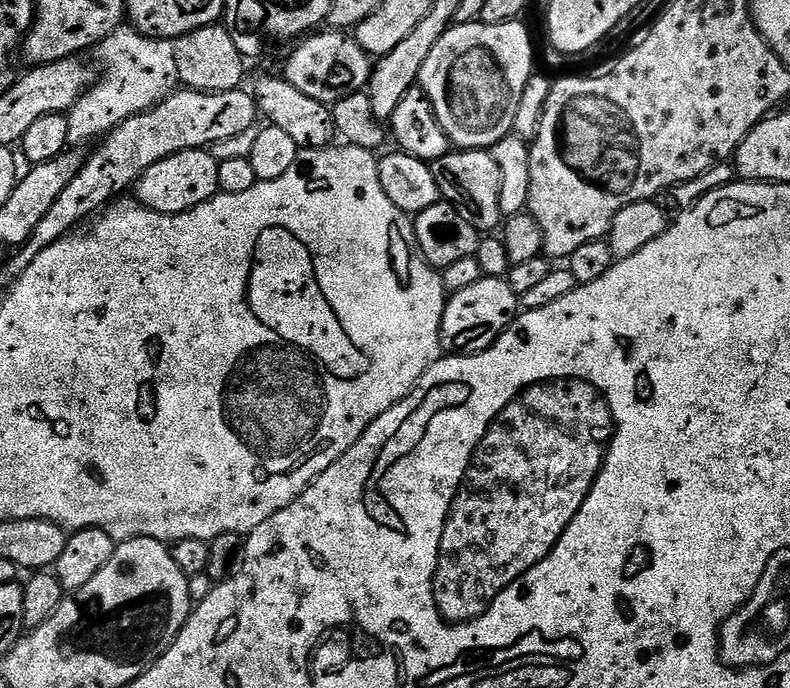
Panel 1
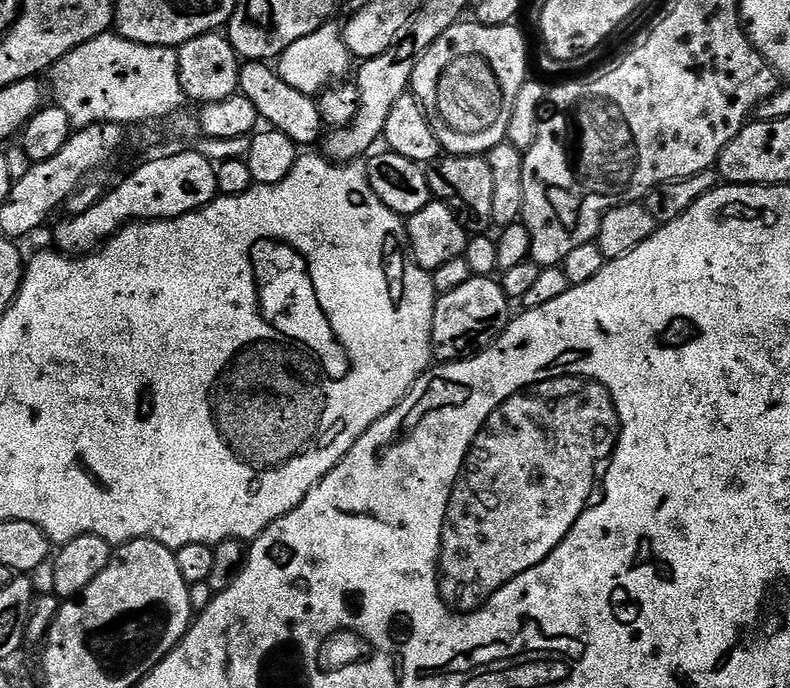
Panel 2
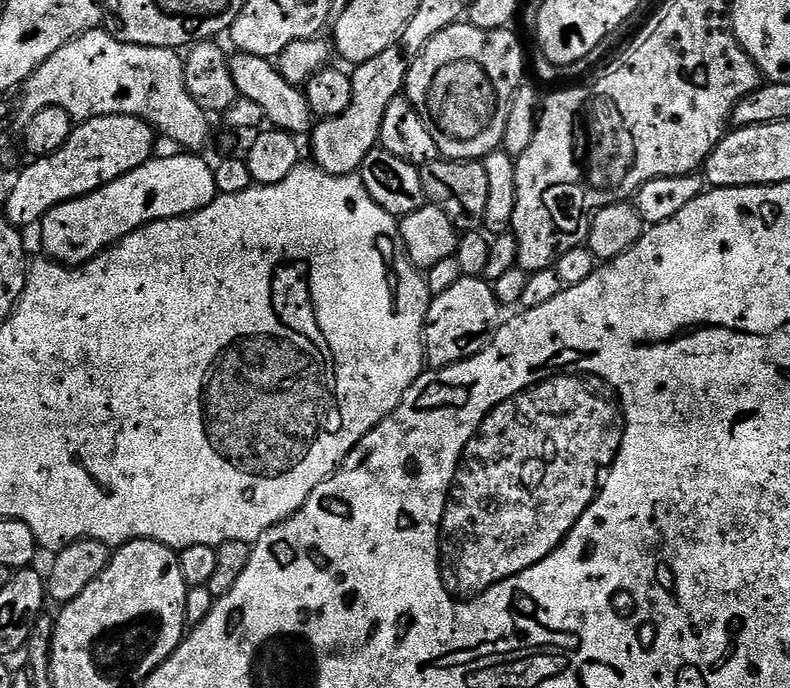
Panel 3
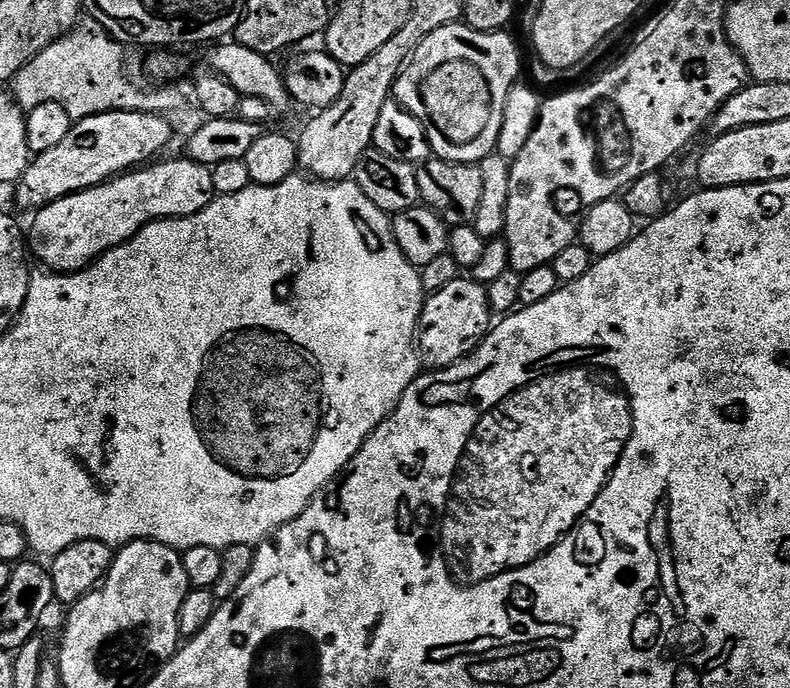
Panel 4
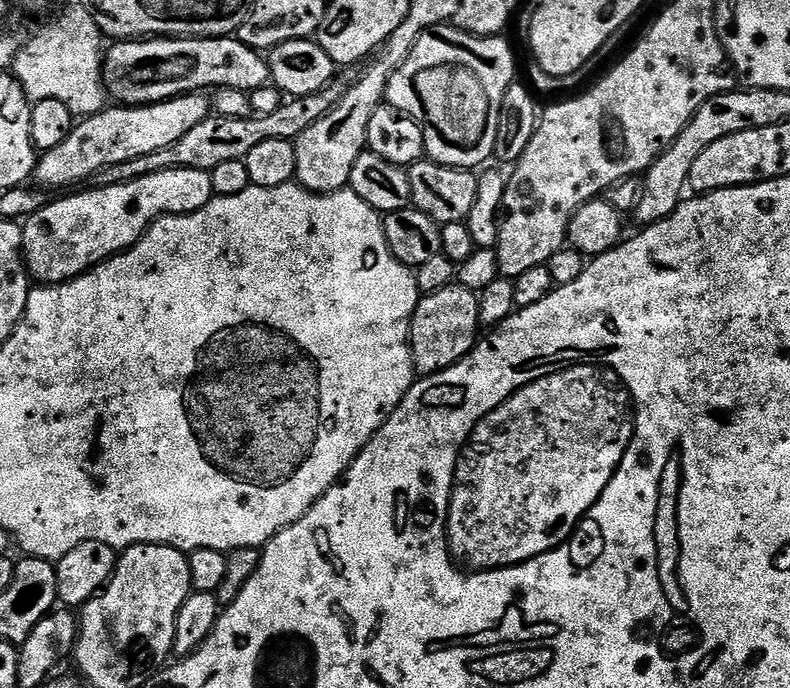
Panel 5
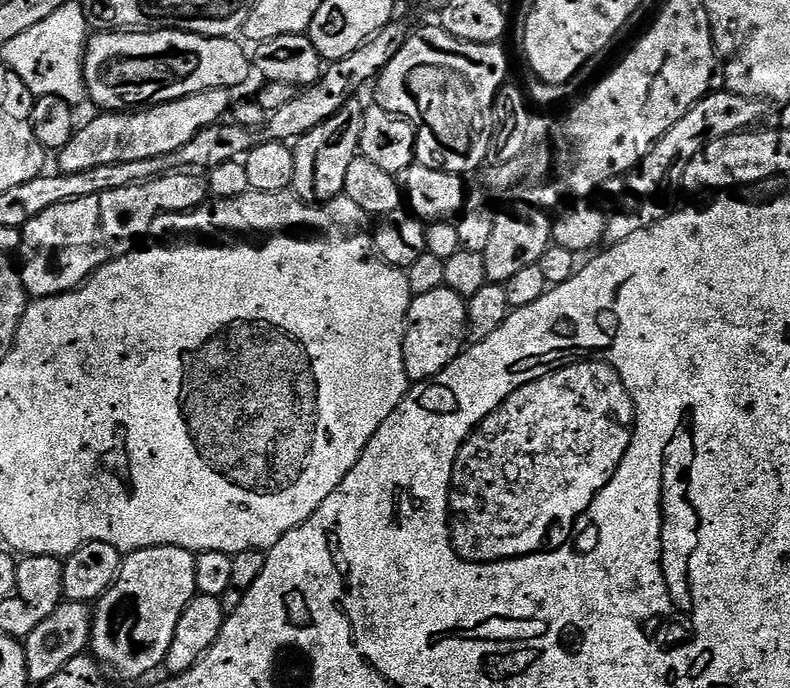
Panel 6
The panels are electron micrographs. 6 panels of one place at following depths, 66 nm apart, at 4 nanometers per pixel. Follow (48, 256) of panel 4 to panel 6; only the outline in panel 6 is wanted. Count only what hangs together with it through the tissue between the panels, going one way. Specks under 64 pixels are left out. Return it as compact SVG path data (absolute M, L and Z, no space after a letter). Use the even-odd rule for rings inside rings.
M188 170L169 172L166 176L157 176L154 180L145 180L142 184L131 184L122 190L110 190L102 194L94 194L90 198L67 200L58 206L50 206L50 210L42 210L38 218L34 218L22 230L18 264L24 290L29 297L60 296L63 292L73 292L79 288L93 272L109 264L111 260L122 258L141 243L140 240L152 231L154 223L166 212L190 212L199 208L209 199L207 179L198 177Z

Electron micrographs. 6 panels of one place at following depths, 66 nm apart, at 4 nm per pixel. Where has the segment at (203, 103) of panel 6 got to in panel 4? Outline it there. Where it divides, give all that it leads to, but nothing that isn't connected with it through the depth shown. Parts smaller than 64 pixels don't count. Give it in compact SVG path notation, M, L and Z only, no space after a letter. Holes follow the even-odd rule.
M103 112L75 121L70 134L66 134L59 146L39 153L20 175L14 188L16 204L20 208L39 210L63 196L105 184L159 157L159 152L171 142L172 136L174 125L171 119L156 112Z

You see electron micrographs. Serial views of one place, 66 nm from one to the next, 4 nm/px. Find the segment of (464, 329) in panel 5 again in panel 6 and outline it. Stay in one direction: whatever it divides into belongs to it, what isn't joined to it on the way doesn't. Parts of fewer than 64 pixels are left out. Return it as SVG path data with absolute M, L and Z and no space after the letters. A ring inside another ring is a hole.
M442 287L430 290L430 294L413 296L412 305L408 307L408 322L404 326L404 373L412 382L432 380L457 360L466 347L468 336L468 301L465 297L454 294L454 290Z

